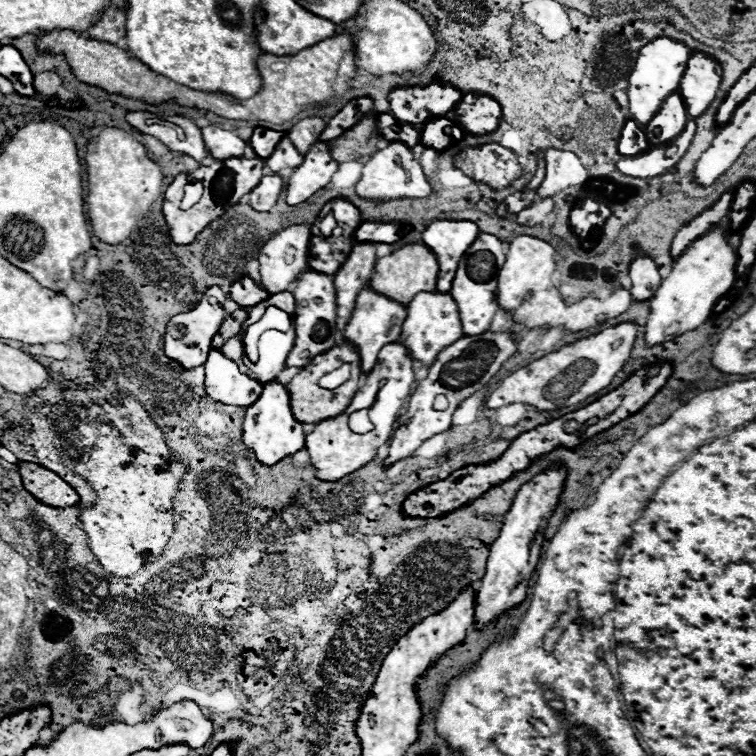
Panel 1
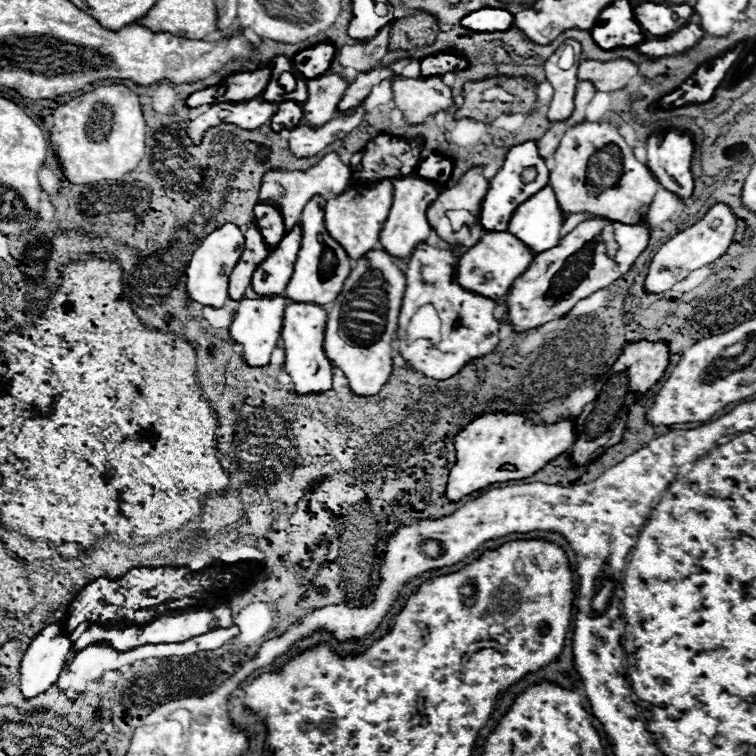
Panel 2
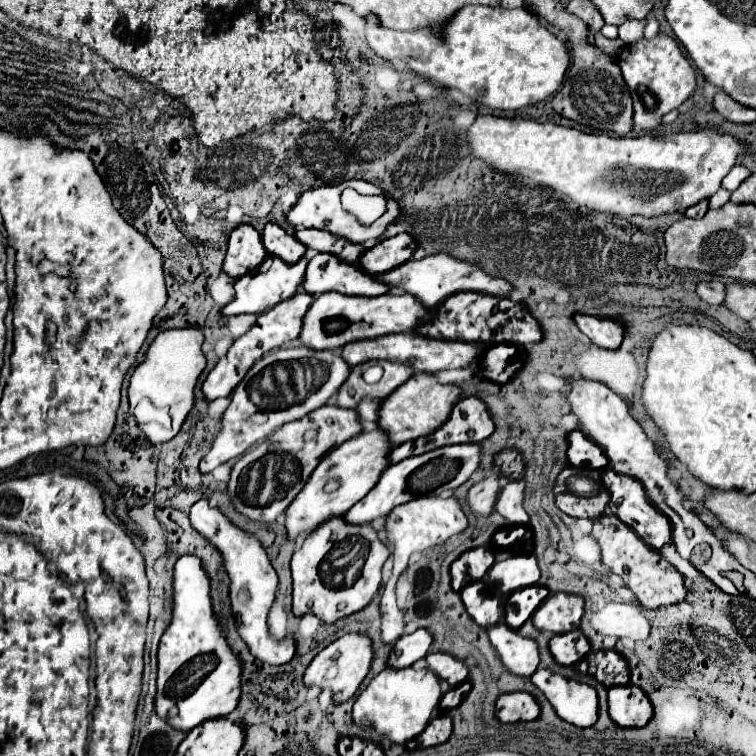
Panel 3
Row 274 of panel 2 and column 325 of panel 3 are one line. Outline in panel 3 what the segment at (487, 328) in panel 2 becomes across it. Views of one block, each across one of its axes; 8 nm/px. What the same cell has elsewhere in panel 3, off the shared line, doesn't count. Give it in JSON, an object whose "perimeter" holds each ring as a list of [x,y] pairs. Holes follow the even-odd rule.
{"perimeter":[[[322,406],[314,412],[310,412],[308,416],[304,416],[298,422],[288,422],[284,424],[280,430],[274,432],[272,438],[264,440],[260,446],[256,446],[252,452],[244,454],[232,468],[232,478],[228,484],[228,494],[232,498],[232,504],[236,506],[236,510],[244,516],[248,516],[250,520],[258,520],[258,522],[274,522],[280,514],[286,512],[286,508],[290,506],[290,502],[294,500],[294,496],[304,488],[304,484],[308,482],[310,474],[314,472],[314,468],[318,466],[320,458],[330,452],[332,448],[340,446],[342,442],[346,442],[348,438],[356,436],[362,432],[362,422],[358,418],[358,414],[354,410],[346,410],[340,406]],[[308,430],[314,430],[316,436],[312,440],[304,440],[304,434]]]}

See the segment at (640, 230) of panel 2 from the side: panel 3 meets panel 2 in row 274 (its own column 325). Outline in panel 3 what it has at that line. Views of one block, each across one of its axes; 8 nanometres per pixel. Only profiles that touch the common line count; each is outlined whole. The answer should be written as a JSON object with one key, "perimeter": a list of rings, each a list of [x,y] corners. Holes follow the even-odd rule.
{"perimeter":[[[332,516],[312,530],[302,548],[292,554],[294,578],[294,614],[308,612],[332,624],[370,604],[382,584],[382,564],[388,558],[388,548],[380,542],[378,532],[370,524],[348,524],[344,516]]]}

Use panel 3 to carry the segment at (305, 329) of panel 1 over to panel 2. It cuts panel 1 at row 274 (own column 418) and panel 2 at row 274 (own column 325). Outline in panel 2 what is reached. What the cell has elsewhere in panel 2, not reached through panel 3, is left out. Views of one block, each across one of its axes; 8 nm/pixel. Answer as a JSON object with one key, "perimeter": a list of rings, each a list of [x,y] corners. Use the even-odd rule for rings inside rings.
{"perimeter":[[[312,196],[312,200],[306,204],[306,208],[302,212],[302,218],[300,218],[302,248],[298,252],[292,280],[288,282],[286,292],[284,292],[284,296],[288,296],[290,300],[314,302],[320,306],[332,302],[340,294],[342,284],[346,282],[346,278],[350,276],[350,270],[352,270],[350,256],[326,230],[324,206],[326,206],[326,200],[322,196]]]}

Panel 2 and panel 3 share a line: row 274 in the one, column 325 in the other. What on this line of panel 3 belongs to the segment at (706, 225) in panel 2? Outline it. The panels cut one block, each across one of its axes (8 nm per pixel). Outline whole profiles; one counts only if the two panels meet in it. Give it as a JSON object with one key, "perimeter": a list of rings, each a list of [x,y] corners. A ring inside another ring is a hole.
{"perimeter":[[[348,632],[348,634],[340,636],[338,640],[334,640],[332,644],[328,644],[322,652],[316,654],[316,658],[312,660],[312,664],[308,666],[308,670],[304,674],[304,684],[306,686],[316,684],[320,688],[332,688],[334,702],[336,704],[346,702],[348,698],[354,696],[358,686],[366,678],[370,664],[372,664],[372,658],[374,658],[372,640],[364,632]]]}

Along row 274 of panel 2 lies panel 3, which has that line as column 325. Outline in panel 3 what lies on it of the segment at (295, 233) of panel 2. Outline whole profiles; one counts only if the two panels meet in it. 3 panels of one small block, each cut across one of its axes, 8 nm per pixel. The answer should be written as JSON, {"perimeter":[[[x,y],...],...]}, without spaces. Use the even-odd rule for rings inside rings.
{"perimeter":[[[316,254],[310,260],[302,286],[310,294],[322,294],[334,290],[350,296],[366,296],[366,292],[386,294],[390,290],[388,284],[364,272],[360,266],[342,264],[342,260],[332,254]]]}

